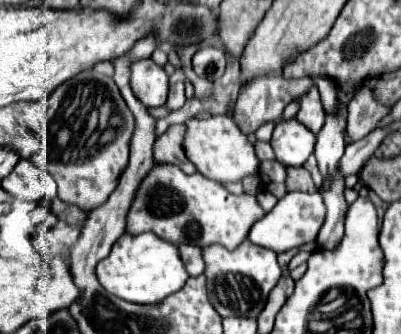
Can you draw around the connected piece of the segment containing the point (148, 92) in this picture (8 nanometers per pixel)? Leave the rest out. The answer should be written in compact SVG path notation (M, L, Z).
M143 58L141 62L133 62L131 90L147 108L163 106L167 102L169 78L151 58Z

